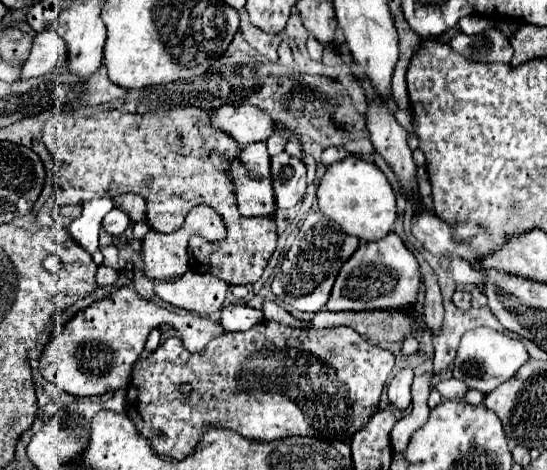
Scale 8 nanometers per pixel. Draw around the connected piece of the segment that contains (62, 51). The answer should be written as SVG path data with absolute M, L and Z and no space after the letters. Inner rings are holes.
M54 30L36 34L30 56L22 68L22 80L56 72L68 62L68 46Z

